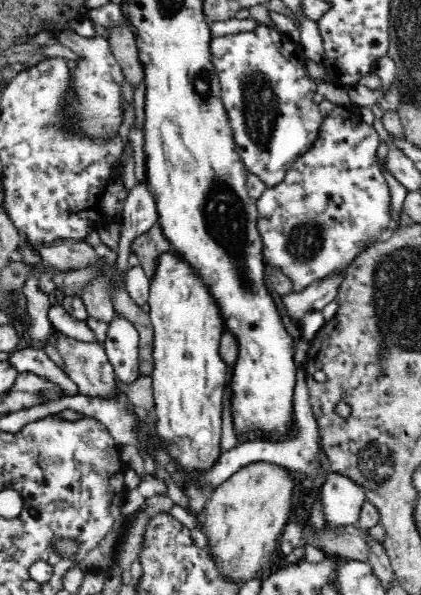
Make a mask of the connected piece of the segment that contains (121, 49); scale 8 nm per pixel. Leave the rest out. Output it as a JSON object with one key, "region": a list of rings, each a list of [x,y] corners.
{"region":[[[127,24],[113,27],[108,31],[111,52],[122,67],[125,80],[136,89],[141,80],[144,79],[144,67],[139,60],[140,52],[135,35]]]}

